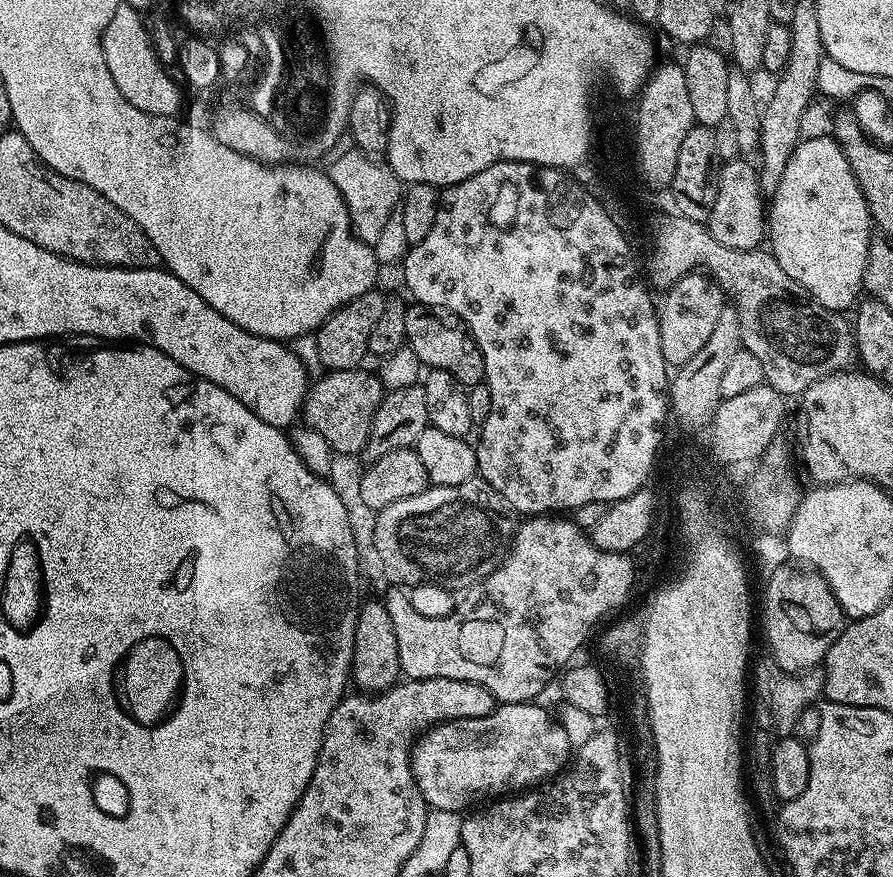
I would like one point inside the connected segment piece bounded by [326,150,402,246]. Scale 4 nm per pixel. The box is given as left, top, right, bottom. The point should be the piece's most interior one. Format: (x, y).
(370, 190)

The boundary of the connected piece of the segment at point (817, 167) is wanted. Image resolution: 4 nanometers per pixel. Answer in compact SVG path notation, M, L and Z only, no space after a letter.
M831 135L801 139L790 154L790 162L786 162L786 170L782 170L782 182L778 182L778 190L771 193L766 208L766 240L769 245L772 243L770 251L778 266L819 304L843 313L844 308L851 309L861 299L873 239L874 225L868 203L840 145Z

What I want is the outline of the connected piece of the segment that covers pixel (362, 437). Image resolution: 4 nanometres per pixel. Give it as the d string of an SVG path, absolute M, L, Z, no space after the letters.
M367 367L348 368L345 372L325 371L309 387L302 405L302 416L308 419L307 427L322 434L331 446L333 453L352 456L363 453L374 414L384 400L386 391L379 375L375 371L367 372Z

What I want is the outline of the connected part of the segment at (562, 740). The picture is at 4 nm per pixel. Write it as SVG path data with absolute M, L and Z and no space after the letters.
M536 702L500 704L482 718L448 720L445 724L429 728L412 749L412 773L429 809L463 813L464 808L471 809L509 794L535 789L563 773L574 749L566 738L566 730L562 730L559 719L538 705Z

